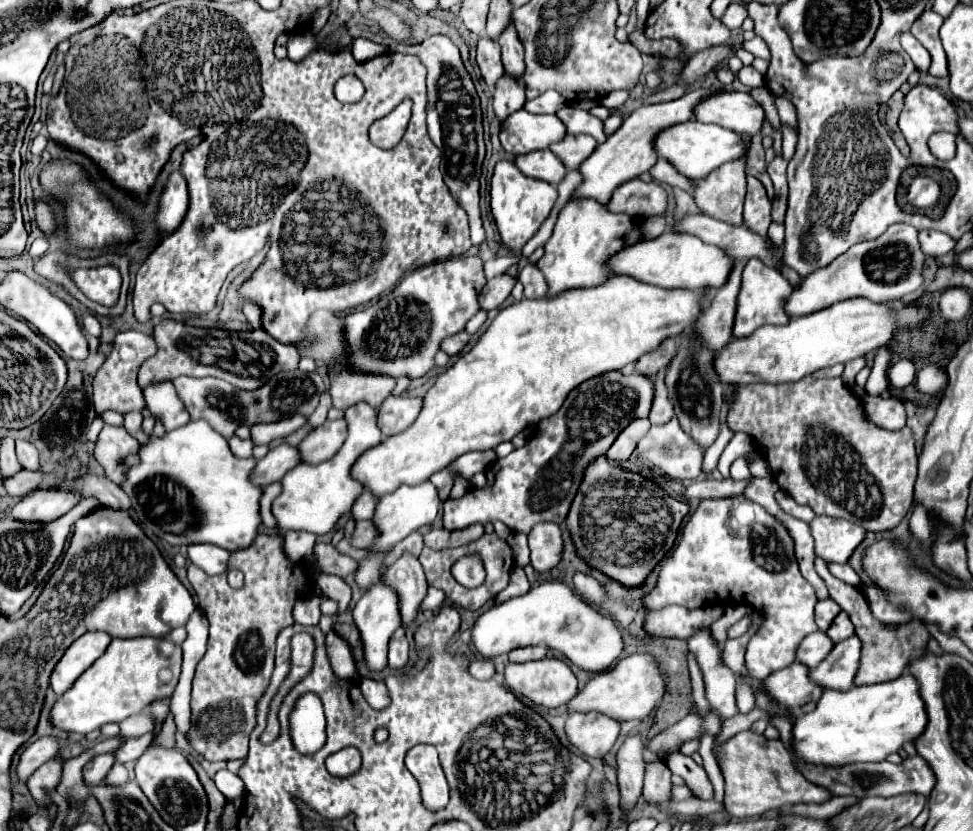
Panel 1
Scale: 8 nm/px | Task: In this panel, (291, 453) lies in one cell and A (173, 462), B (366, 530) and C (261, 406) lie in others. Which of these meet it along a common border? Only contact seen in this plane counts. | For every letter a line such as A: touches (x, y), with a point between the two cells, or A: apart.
A: touches (252, 478)
B: apart
C: apart

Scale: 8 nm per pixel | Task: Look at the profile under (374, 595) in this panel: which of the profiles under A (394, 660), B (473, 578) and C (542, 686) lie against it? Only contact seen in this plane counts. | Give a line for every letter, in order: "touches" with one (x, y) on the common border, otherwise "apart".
A: touches (387, 645)
B: apart
C: apart

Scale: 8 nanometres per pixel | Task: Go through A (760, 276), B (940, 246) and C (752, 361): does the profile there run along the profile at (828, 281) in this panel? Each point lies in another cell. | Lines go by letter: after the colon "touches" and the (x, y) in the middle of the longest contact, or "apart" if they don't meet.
A: touches (784, 303)
B: touches (919, 246)
C: touches (843, 300)

